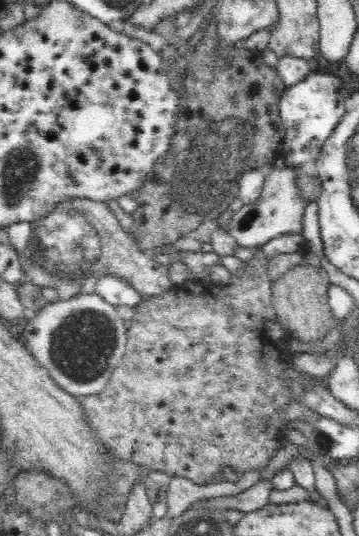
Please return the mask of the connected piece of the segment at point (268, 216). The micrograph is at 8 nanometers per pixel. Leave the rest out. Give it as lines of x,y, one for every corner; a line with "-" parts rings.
281,153
275,158
270,169
266,170
261,196
253,204
244,205
229,222
229,233
239,246
247,248
261,247
273,238
279,238
283,234
302,234
305,207
309,201
303,197
299,189
299,172
302,168
293,169
285,165

